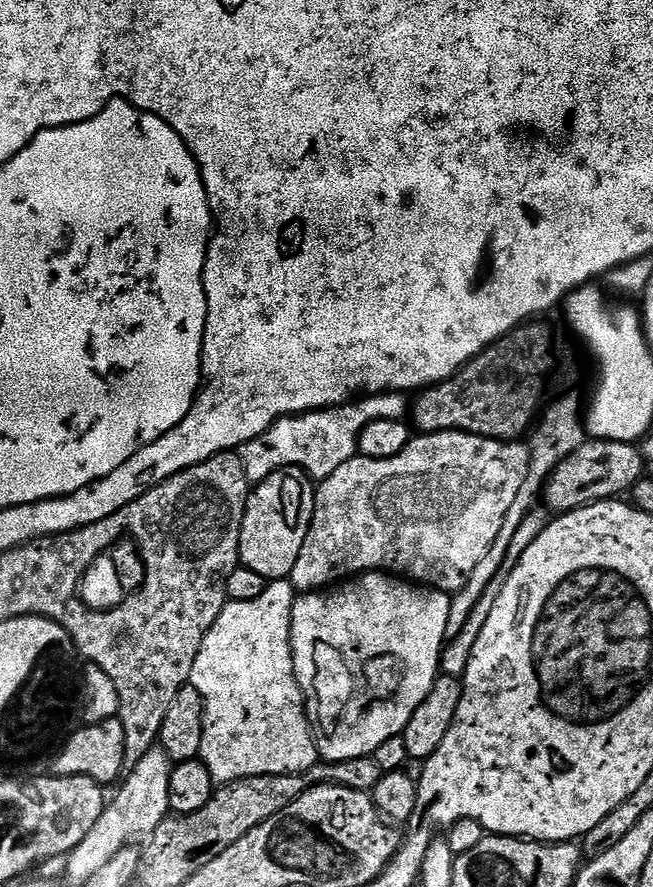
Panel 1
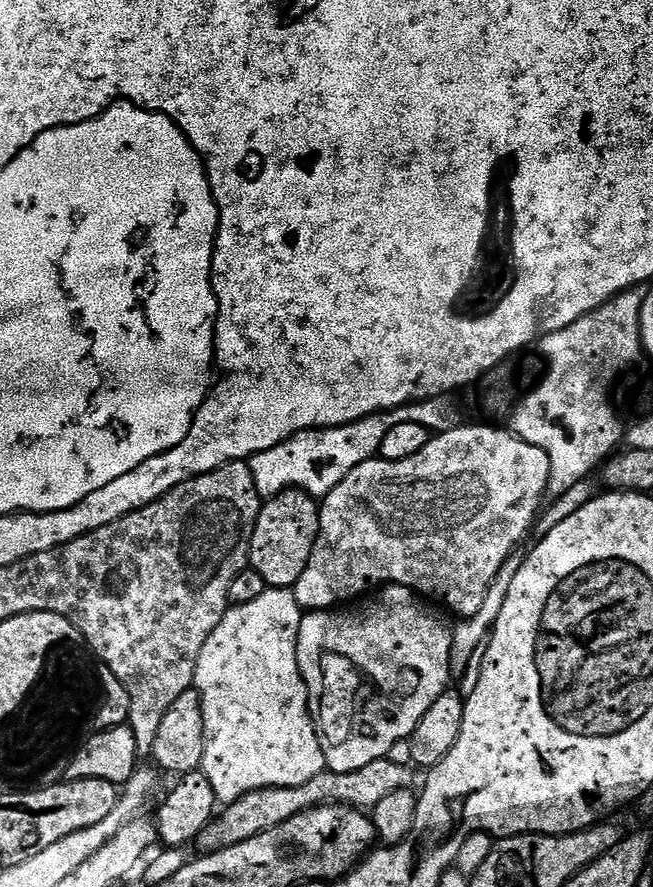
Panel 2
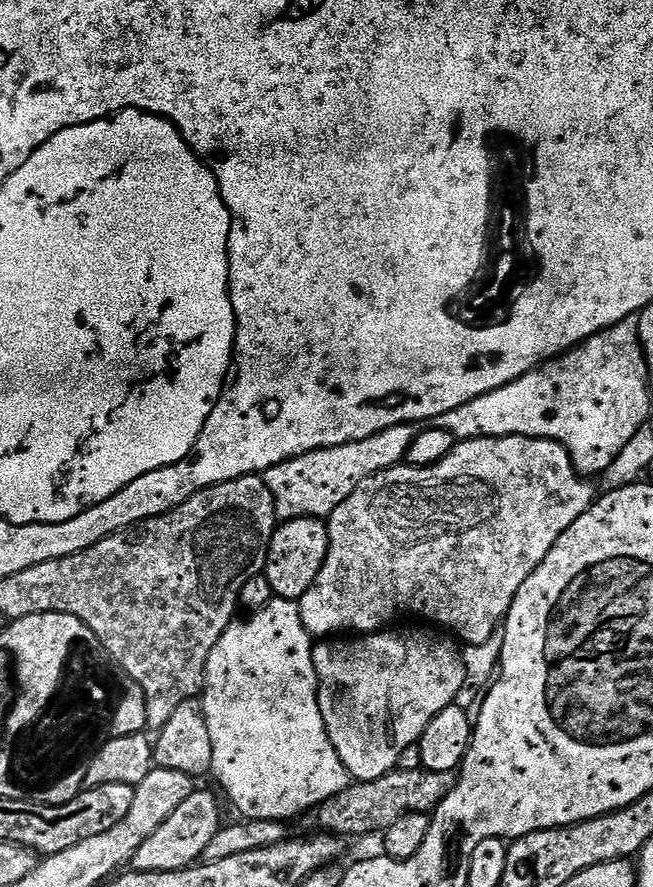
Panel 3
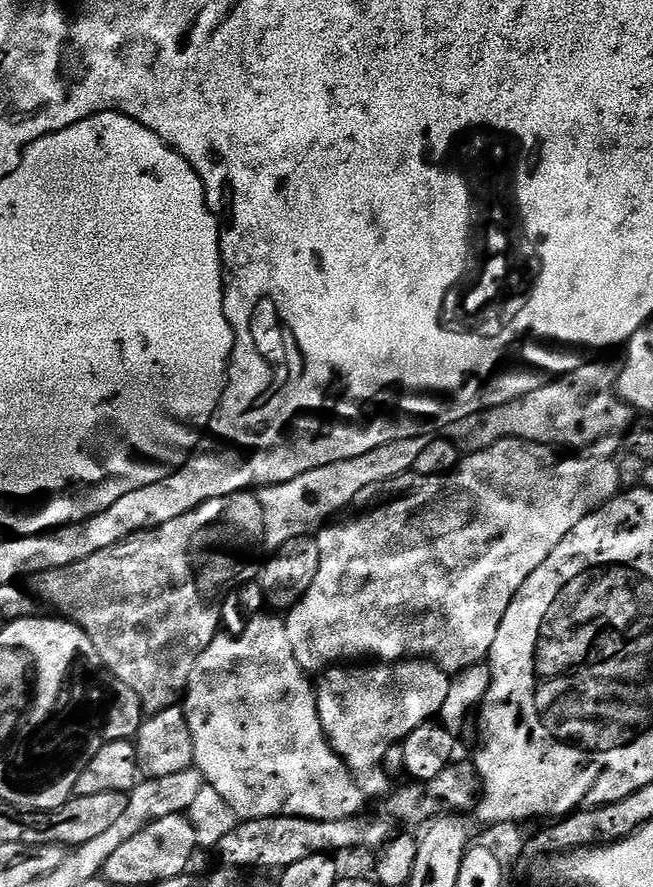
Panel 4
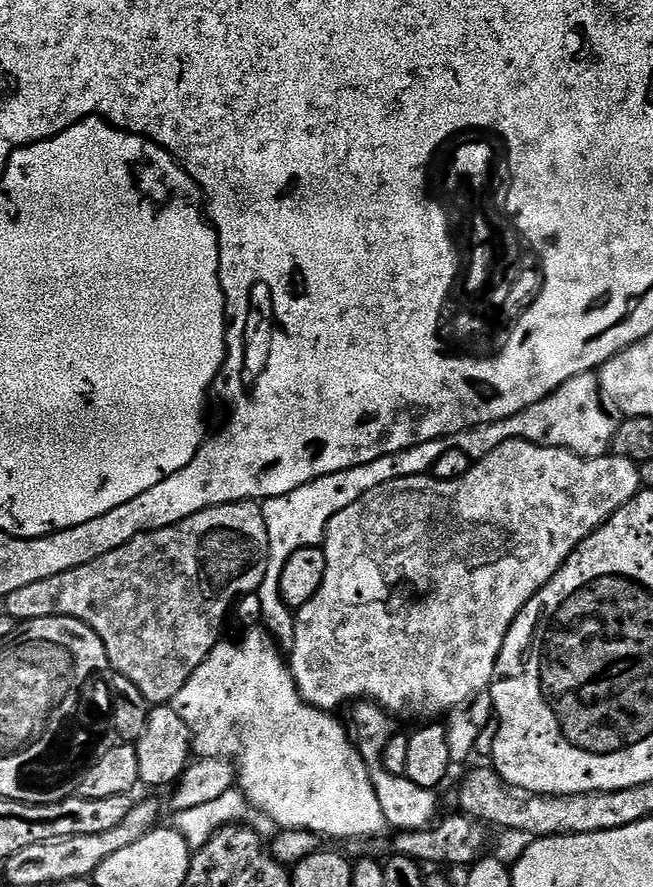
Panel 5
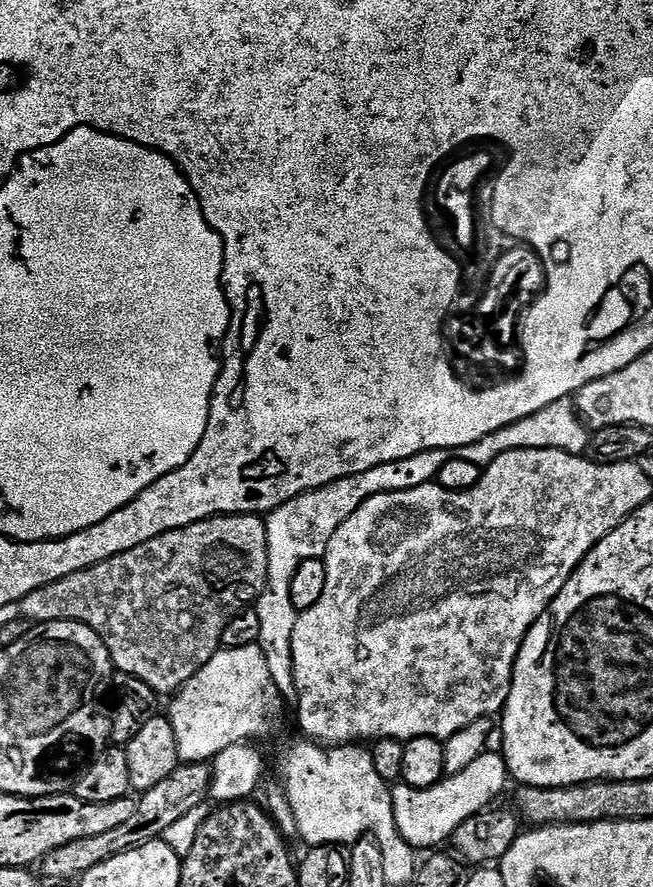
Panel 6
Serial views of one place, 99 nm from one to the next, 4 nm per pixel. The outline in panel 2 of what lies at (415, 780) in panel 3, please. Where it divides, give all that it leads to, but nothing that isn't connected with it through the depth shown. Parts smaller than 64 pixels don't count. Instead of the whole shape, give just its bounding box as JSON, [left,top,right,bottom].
[194,758,413,854]

